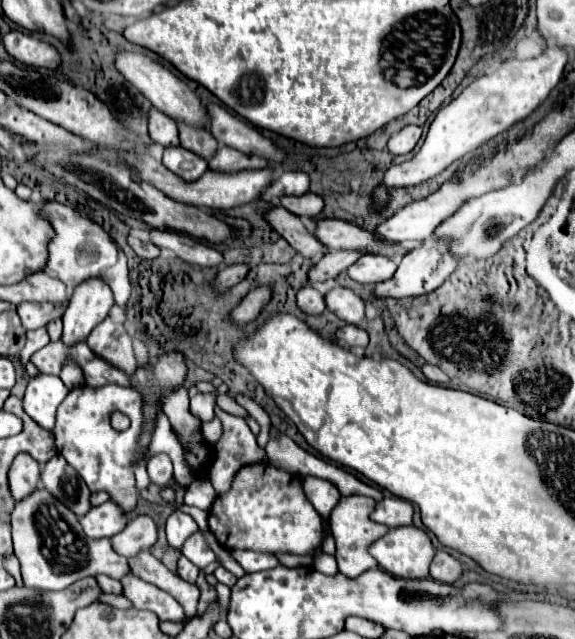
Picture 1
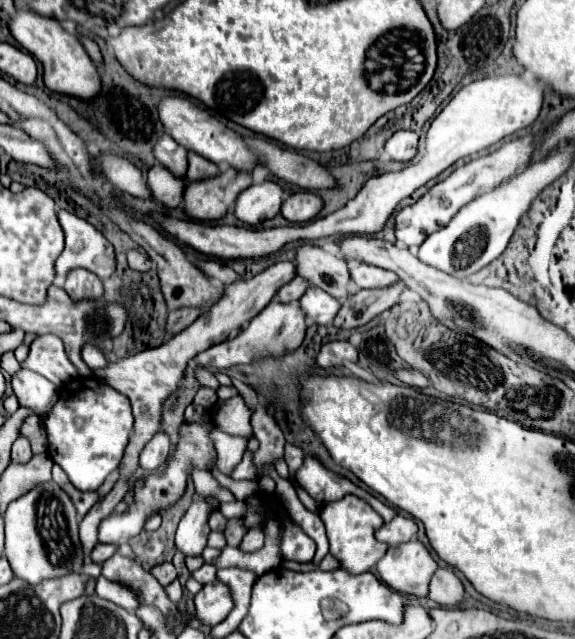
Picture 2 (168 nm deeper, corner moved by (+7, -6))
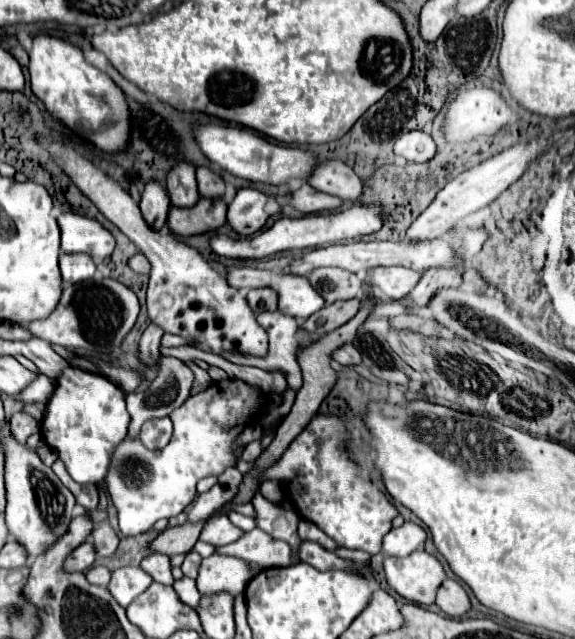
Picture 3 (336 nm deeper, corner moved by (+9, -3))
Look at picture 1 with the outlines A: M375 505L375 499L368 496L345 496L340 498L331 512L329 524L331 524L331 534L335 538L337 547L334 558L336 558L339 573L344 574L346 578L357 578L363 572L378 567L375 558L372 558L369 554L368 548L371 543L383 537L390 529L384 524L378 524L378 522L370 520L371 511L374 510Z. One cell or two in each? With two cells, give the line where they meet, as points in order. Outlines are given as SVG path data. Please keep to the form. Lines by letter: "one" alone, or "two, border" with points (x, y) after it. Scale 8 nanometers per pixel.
A: one

